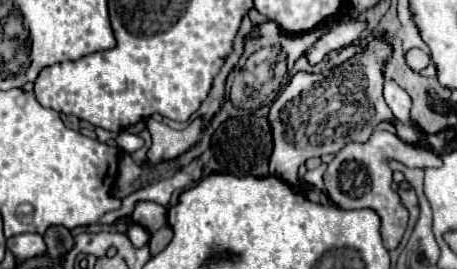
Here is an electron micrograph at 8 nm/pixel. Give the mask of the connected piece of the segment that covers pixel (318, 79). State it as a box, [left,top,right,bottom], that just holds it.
[268,35,392,187]

